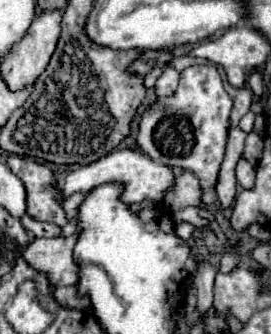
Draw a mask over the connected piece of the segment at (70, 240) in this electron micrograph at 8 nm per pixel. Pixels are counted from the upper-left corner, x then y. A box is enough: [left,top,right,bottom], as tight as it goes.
[25,231,79,285]

